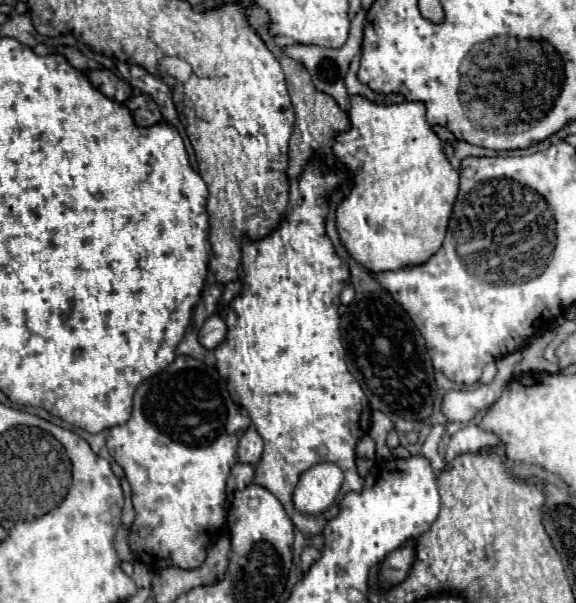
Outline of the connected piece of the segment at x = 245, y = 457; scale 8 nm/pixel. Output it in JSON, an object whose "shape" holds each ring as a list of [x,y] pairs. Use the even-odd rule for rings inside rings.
{"shape":[[[250,426],[238,442],[238,460],[254,466],[262,456],[262,448],[264,448],[264,442],[260,434],[256,432],[254,426]]]}

